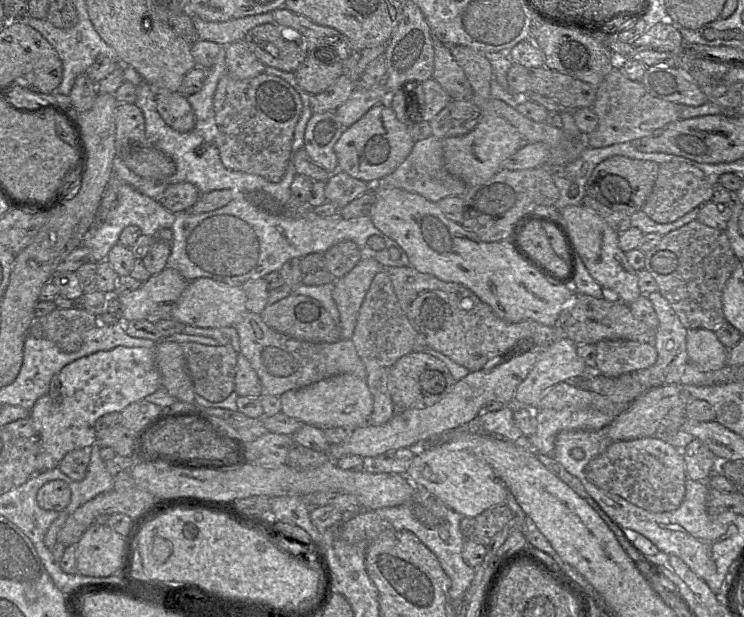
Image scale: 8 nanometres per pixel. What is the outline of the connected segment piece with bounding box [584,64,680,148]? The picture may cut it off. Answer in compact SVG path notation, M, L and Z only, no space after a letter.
M618 64L597 88L592 109L598 117L598 125L594 131L584 135L590 148L604 148L651 136L680 119L679 104L654 97L641 82L628 79Z

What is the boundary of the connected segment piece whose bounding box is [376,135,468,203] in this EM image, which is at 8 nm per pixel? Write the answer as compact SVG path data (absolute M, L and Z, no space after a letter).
M433 135L415 142L406 159L392 173L383 177L376 187L403 189L419 194L433 203L449 196L463 197L468 189L464 181L451 175L445 168L442 140Z

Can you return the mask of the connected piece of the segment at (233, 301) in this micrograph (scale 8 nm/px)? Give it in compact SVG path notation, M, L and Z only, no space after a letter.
M197 278L188 283L172 310L172 318L185 325L200 328L234 326L247 312L246 295L240 286L232 286L210 278Z

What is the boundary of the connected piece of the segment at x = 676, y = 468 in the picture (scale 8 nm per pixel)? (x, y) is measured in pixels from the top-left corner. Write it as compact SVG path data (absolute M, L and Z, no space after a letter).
M656 437L612 442L586 466L587 479L652 513L676 510L686 492L687 473L681 449Z

